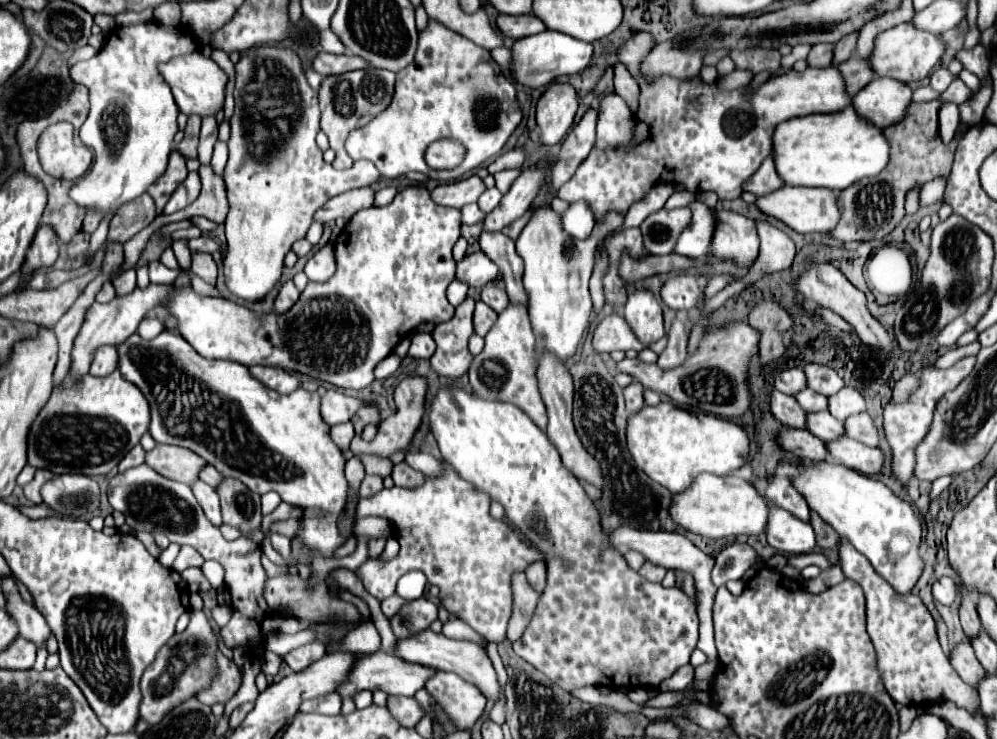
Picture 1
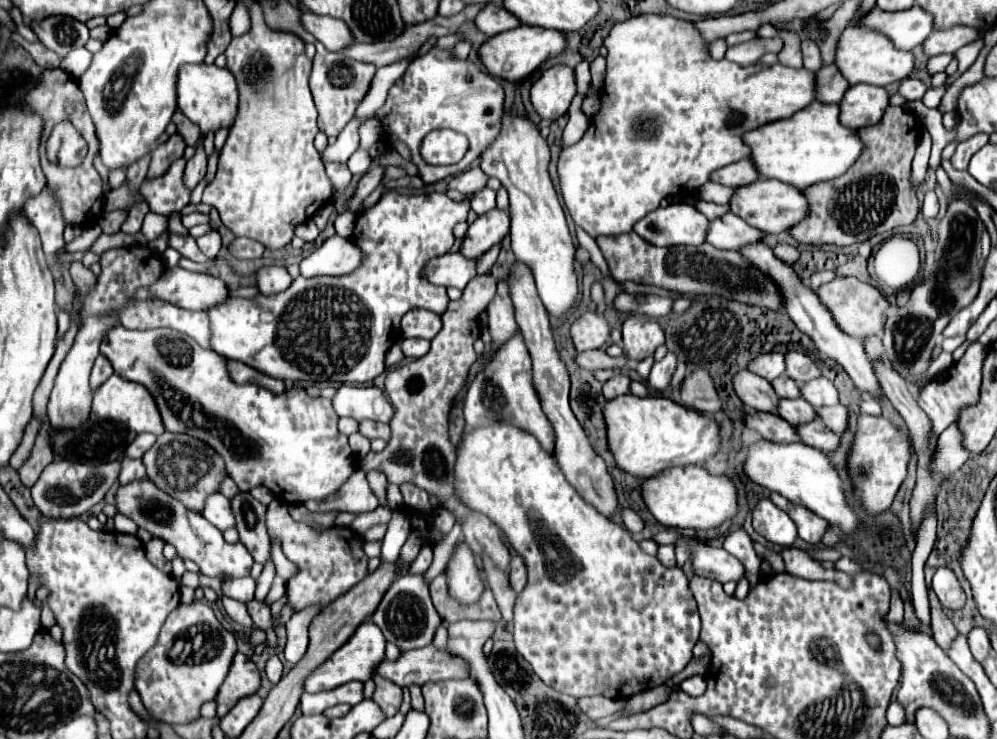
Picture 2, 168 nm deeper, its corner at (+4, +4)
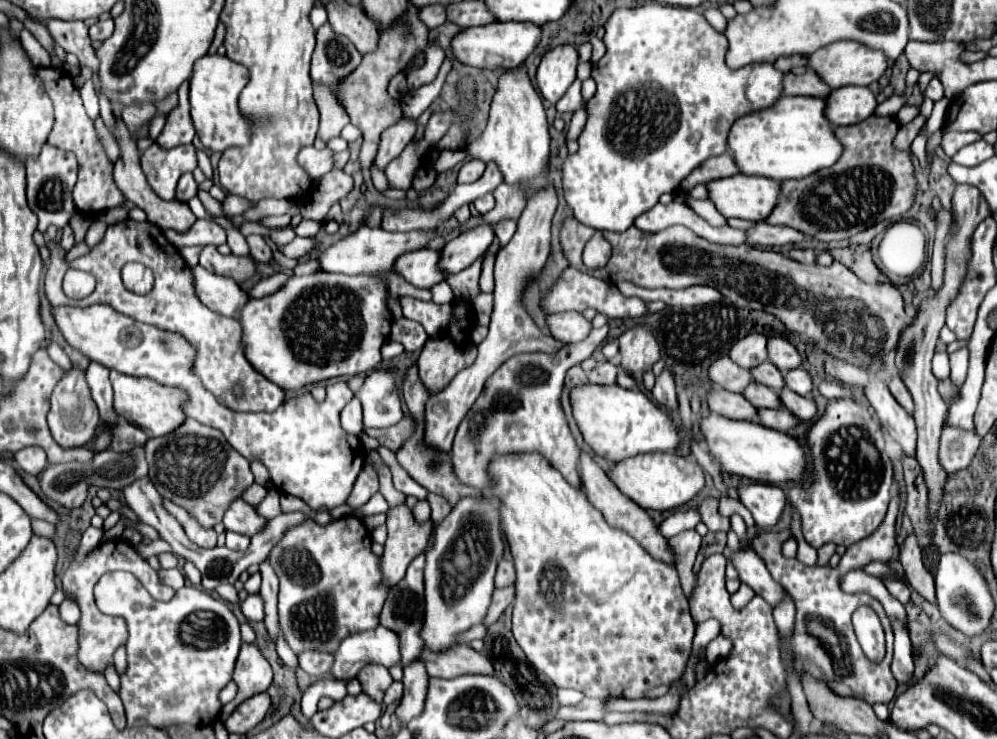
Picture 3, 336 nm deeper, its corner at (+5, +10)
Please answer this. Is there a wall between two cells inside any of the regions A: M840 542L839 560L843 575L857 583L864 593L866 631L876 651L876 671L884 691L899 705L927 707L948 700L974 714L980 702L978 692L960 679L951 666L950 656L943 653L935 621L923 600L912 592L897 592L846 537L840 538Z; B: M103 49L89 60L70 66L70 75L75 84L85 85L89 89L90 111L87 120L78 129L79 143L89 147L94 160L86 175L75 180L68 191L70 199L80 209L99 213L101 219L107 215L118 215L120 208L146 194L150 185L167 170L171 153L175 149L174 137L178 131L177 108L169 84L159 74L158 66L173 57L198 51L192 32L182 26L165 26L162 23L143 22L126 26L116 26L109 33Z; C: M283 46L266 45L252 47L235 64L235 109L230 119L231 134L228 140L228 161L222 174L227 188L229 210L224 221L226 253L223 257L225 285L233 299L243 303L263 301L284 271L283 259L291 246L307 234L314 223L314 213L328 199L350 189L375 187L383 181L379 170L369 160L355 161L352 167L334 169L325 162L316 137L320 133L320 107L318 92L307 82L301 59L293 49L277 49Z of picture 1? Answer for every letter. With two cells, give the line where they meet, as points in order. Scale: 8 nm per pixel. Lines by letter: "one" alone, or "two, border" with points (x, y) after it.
A: one
B: one
C: one

